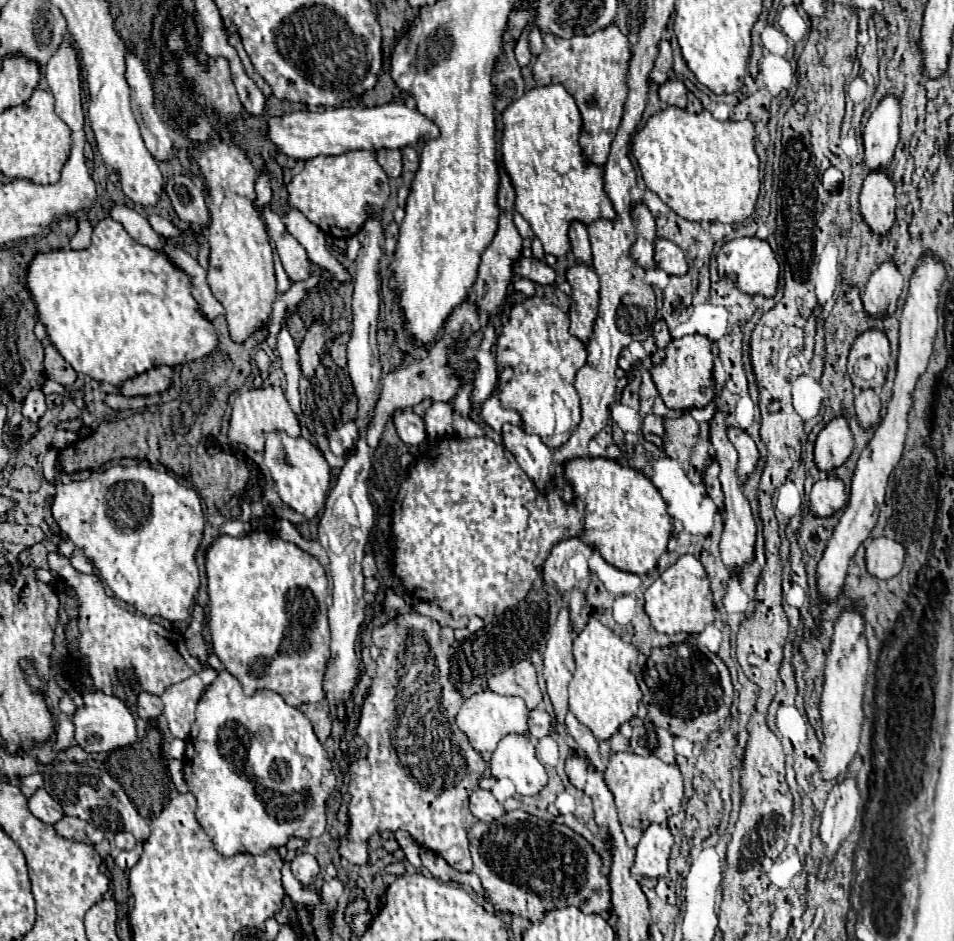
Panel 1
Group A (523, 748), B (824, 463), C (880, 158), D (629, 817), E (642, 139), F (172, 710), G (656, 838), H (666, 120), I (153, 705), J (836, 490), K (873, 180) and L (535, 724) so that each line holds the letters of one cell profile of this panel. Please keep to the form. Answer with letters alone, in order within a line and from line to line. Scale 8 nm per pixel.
A
B
C
D
E H
F
G
I
J
K
L

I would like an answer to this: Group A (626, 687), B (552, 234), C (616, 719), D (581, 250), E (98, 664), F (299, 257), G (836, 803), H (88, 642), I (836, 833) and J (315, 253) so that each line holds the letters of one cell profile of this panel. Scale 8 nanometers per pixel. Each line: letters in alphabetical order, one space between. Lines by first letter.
A C
B
D
E H
F
G I
J

